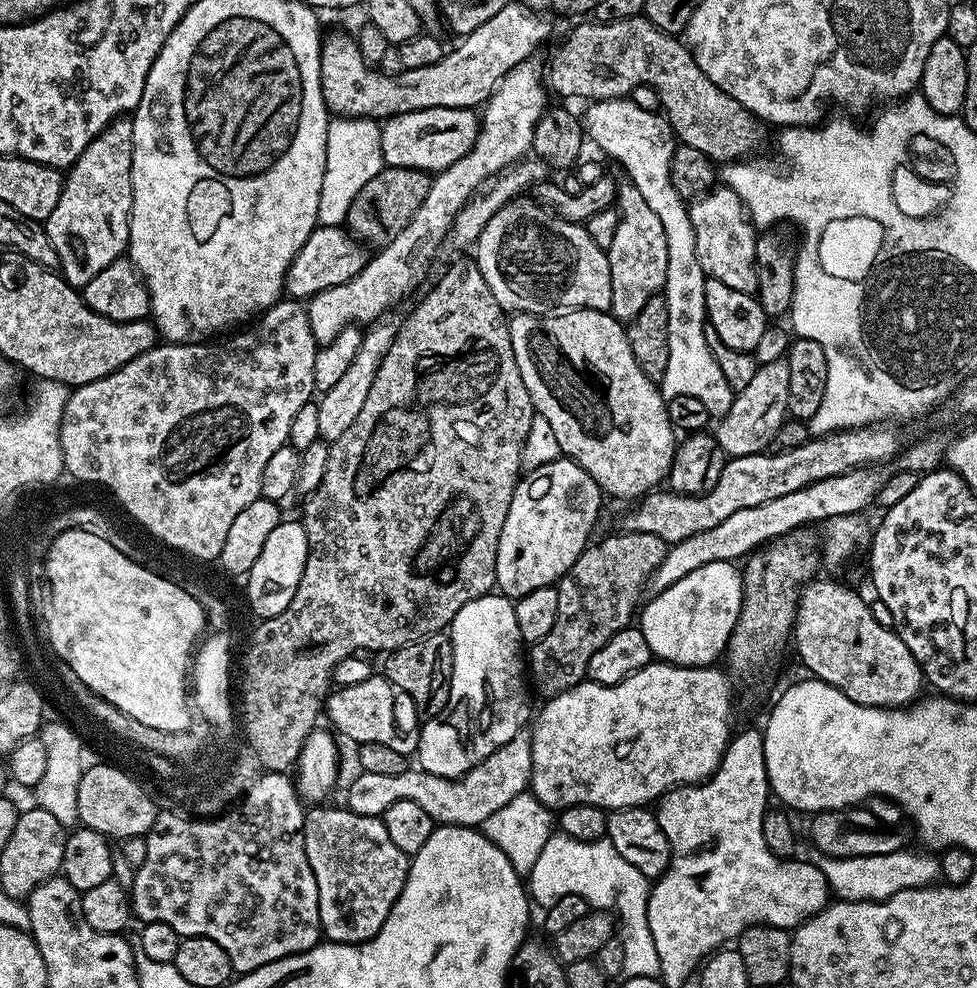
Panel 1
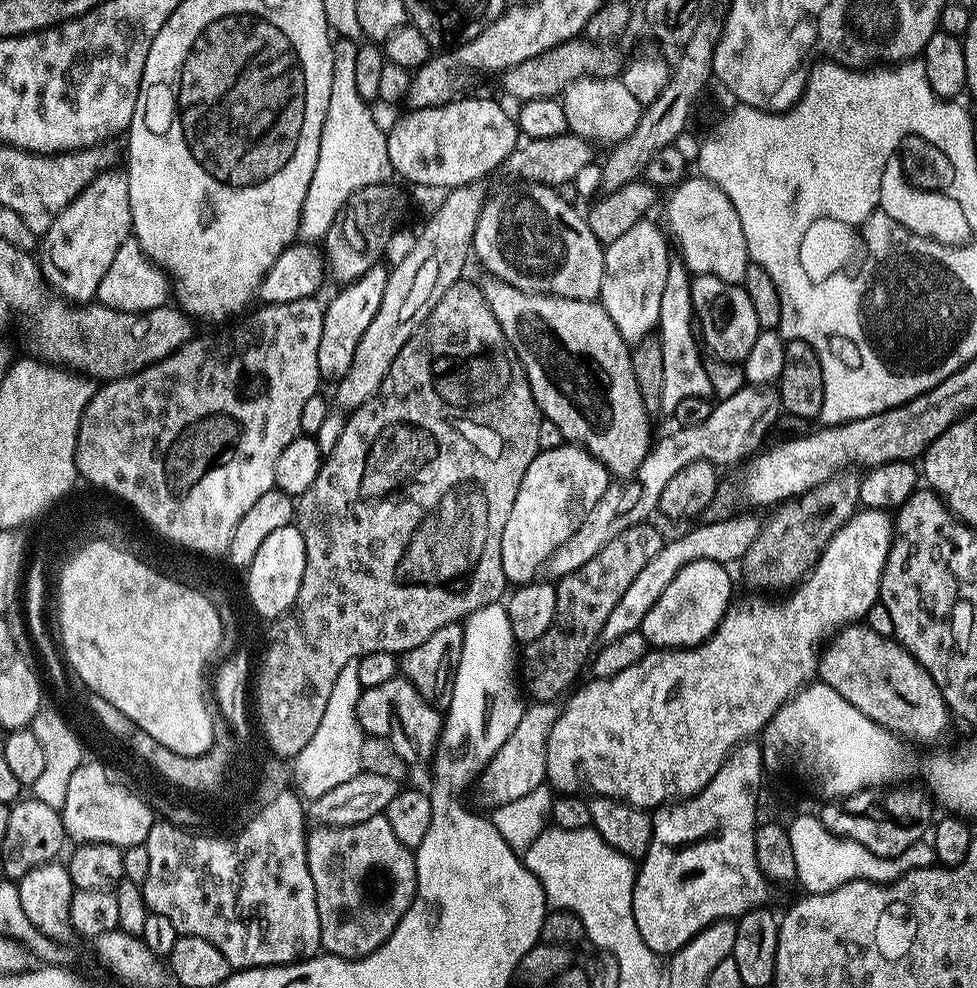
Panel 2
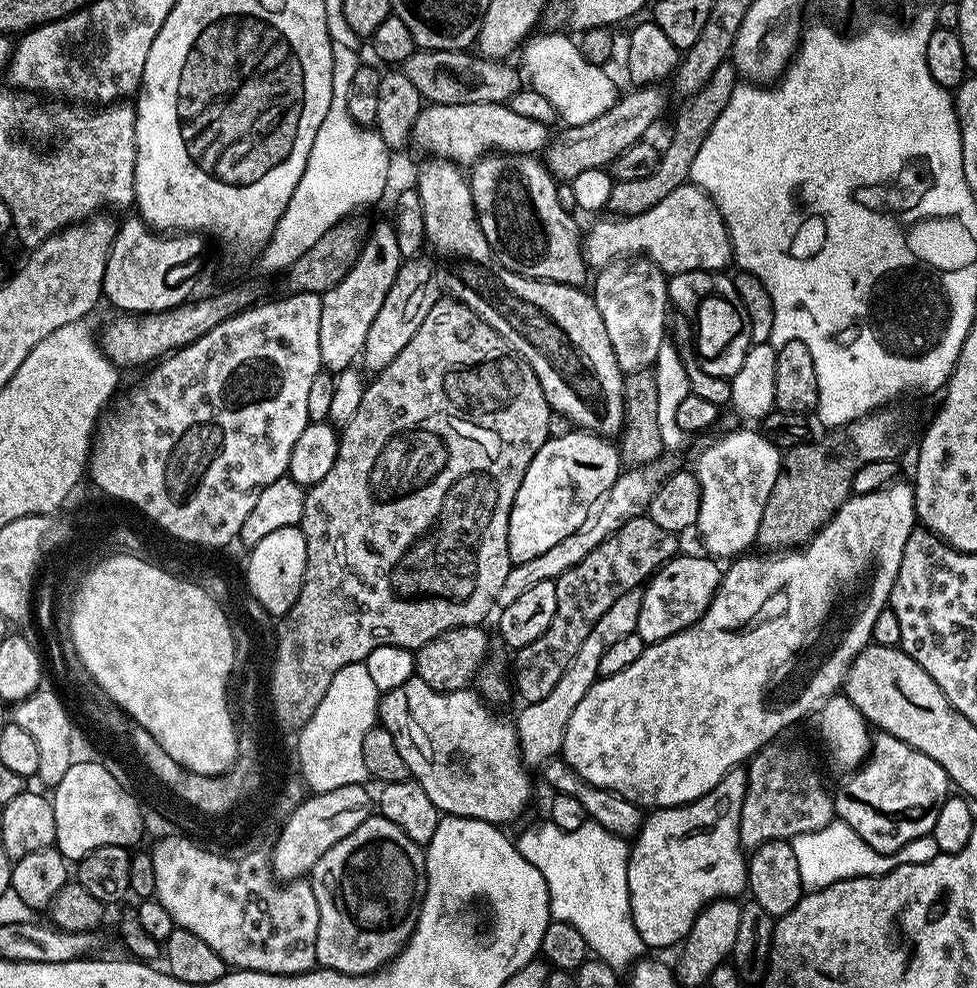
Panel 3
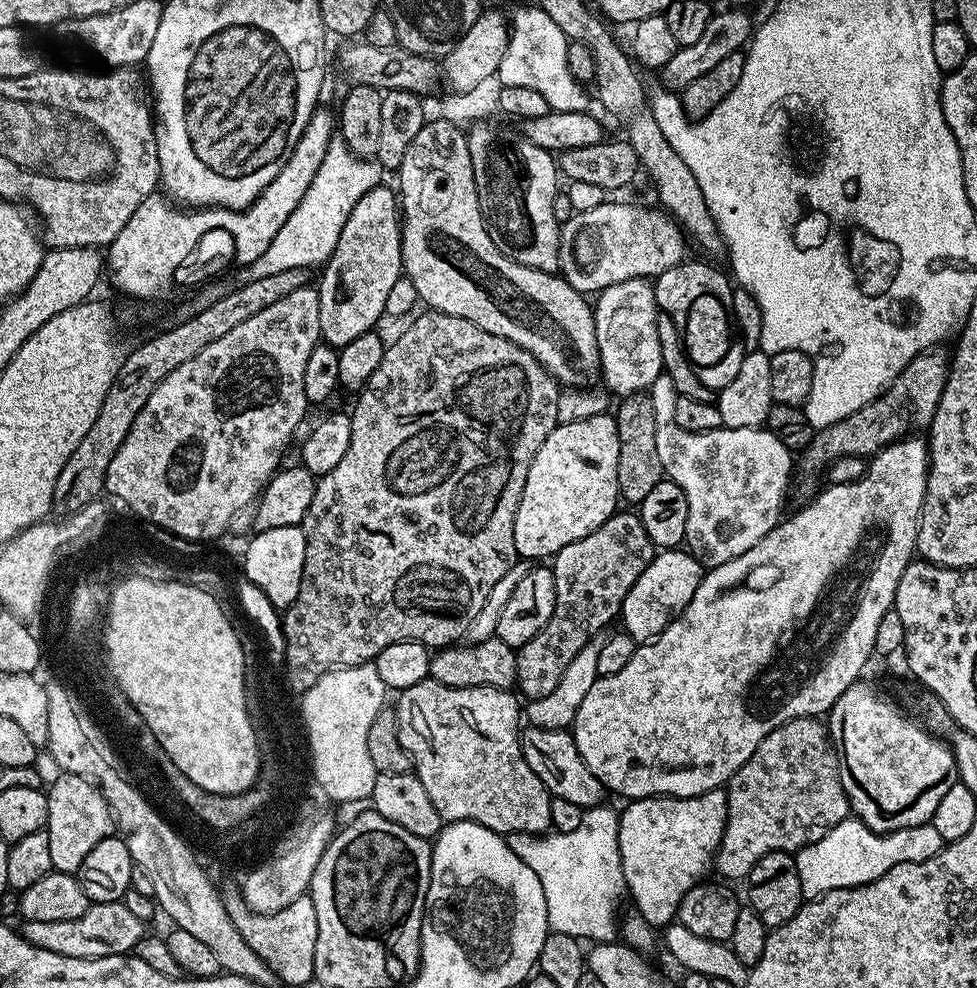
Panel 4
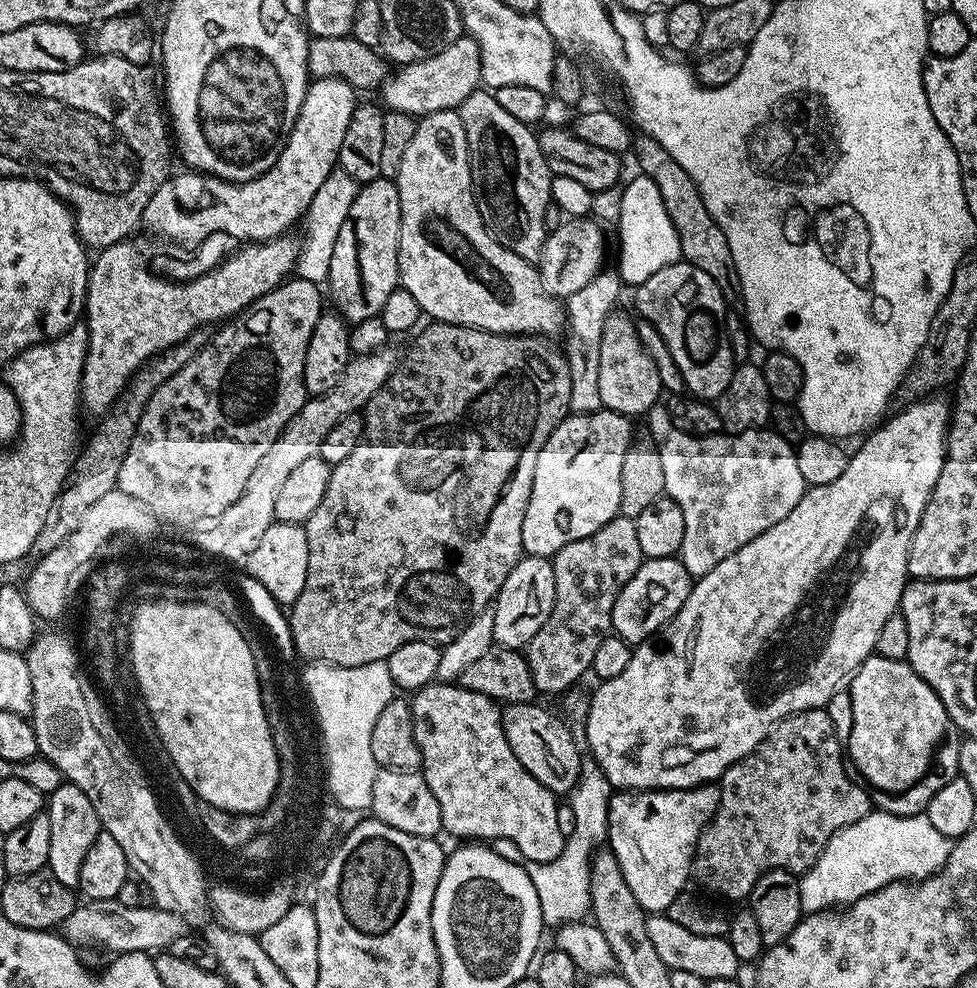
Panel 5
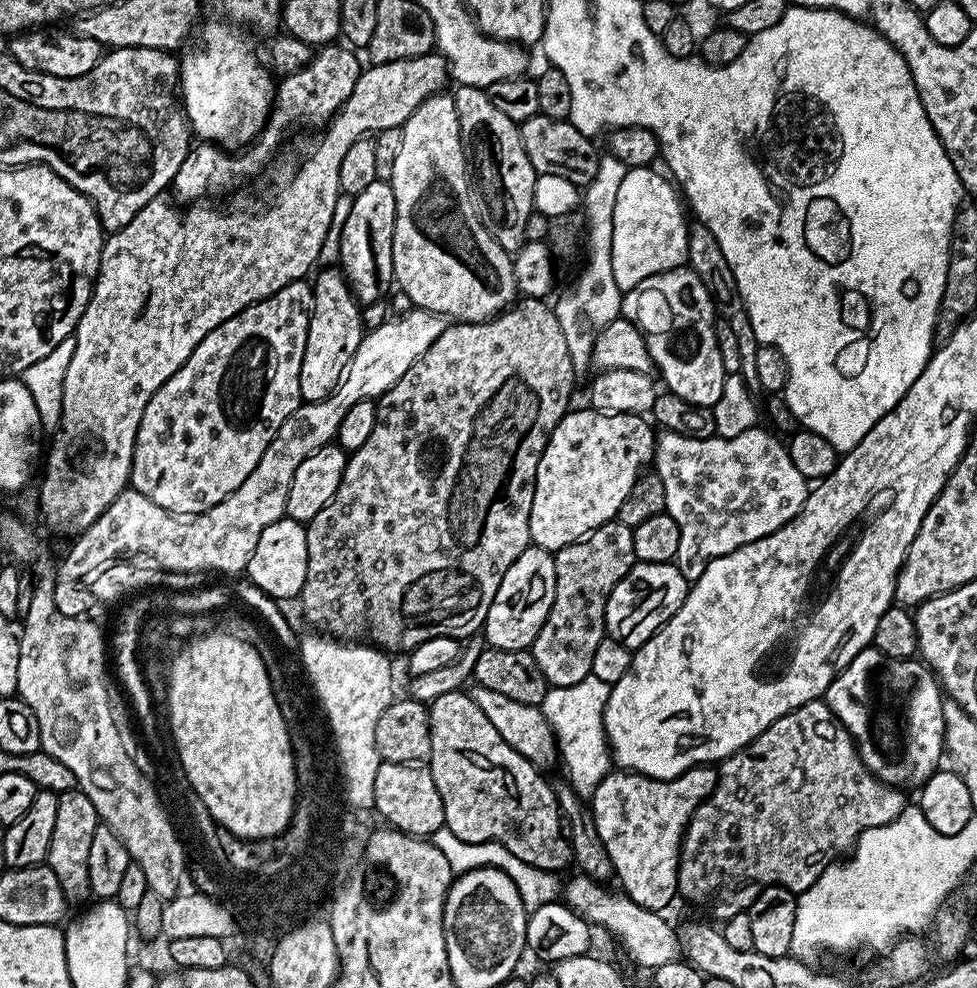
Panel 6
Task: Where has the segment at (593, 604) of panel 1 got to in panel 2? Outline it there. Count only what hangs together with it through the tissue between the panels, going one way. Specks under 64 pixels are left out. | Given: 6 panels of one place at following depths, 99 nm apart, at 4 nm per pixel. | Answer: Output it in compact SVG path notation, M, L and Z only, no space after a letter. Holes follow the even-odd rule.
M652 522L635 524L630 526L630 530L622 530L618 538L610 538L610 542L606 542L606 546L602 546L602 550L598 550L598 554L594 554L594 558L590 558L586 566L578 566L578 570L555 581L554 622L548 627L546 634L542 634L542 638L523 645L522 655L518 660L523 691L528 696L532 695L533 701L559 701L559 696L563 697L577 683L575 680L579 678L583 668L585 671L606 626L606 618L610 618L618 598L626 594L630 582L638 578L638 573L658 555L658 550L662 550L664 543L666 536Z

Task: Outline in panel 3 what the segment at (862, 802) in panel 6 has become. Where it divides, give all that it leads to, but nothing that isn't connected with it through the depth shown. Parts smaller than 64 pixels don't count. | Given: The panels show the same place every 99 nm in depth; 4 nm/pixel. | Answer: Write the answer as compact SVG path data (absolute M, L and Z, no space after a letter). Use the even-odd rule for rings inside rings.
M773 742L747 761L748 785L742 802L740 846L751 850L767 840L791 842L798 834L822 830L836 816L833 793L824 785L816 760L796 744Z

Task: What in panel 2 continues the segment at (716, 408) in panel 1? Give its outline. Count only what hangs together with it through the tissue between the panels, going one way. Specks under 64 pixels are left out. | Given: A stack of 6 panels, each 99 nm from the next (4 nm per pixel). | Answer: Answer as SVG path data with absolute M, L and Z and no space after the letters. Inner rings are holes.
M585 76L582 80L575 80L569 84L562 93L562 103L566 110L566 120L568 129L573 136L582 136L592 142L601 140L607 146L615 146L624 140L636 127L640 121L640 113L642 106L638 102L638 98L632 97L626 91L623 79L616 78L597 78L595 76ZM672 262L668 265L666 287L662 289L662 310L660 311L658 325L658 339L662 346L662 356L676 356L676 360L688 360L688 366L665 367L659 411L661 413L674 414L677 410L678 402L682 402L682 398L687 396L711 397L713 395L712 380L708 377L707 367L704 364L692 366L692 360L702 356L702 348L698 343L697 333L694 331L692 276L683 263L680 262Z

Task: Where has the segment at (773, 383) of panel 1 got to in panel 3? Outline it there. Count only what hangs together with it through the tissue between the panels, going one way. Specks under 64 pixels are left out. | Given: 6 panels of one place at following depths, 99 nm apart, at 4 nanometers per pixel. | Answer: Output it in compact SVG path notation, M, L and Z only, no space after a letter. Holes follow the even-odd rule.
M664 462L647 464L645 468L629 468L621 471L620 477L614 482L614 486L609 490L608 495L600 501L598 507L591 516L574 530L574 534L566 534L562 542L557 542L551 550L545 550L538 554L538 558L530 558L530 562L513 564L510 574L506 574L506 582L502 582L502 590L498 590L497 605L501 609L510 606L514 598L518 598L525 590L530 590L530 586L535 586L537 582L546 582L547 580L557 580L570 566L578 566L590 550L594 550L610 534L614 534L630 518L643 516L648 511L648 503L654 498L654 494L662 486L662 482L670 475L670 468L664 465Z

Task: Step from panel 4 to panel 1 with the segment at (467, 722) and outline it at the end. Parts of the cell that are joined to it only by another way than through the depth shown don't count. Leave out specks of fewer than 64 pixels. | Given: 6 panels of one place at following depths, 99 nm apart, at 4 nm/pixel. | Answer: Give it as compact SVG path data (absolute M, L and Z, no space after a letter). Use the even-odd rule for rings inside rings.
M374 674L366 678L366 682L358 682L355 686L329 691L326 701L326 720L328 716L329 722L333 724L331 727L341 737L344 735L346 739L353 740L353 745L381 744L390 746L390 750L407 753L408 740L396 725L396 699L398 699L398 693L387 676Z

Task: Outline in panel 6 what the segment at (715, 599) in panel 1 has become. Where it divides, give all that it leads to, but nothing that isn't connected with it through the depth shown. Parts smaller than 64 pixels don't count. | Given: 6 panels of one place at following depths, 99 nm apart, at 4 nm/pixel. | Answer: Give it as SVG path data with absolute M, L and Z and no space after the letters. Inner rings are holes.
M637 562L626 574L626 578L622 578L622 582L618 582L618 586L614 586L608 595L604 623L606 635L622 642L622 646L627 648L640 648L680 609L688 597L689 587L690 581L680 573L675 563Z

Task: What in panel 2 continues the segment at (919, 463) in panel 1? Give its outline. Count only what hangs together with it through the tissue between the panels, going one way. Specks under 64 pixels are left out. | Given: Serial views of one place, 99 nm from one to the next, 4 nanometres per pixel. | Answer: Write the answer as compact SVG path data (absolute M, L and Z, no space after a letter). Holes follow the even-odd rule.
M734 516L730 520L712 520L709 524L697 523L692 526L697 526L697 528L692 528L689 532L674 537L673 540L671 537L664 543L662 550L658 550L658 555L638 573L638 578L634 578L634 582L630 582L626 594L622 594L622 598L618 598L618 603L614 606L610 618L606 618L606 626L602 630L600 640L604 644L609 644L614 642L614 638L622 638L622 634L638 632L646 614L650 614L654 602L658 602L658 598L662 598L662 590L666 590L666 586L670 586L670 582L674 582L674 578L678 574L678 570L682 570L682 566L703 560L732 566L743 560L746 550L750 550L750 542L754 542L754 538L758 538L761 523L761 517Z

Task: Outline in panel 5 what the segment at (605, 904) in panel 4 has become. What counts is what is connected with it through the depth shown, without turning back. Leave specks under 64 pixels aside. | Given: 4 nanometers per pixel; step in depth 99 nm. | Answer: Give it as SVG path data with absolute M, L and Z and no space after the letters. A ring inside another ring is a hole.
M588 758L583 761L580 772L580 780L576 787L570 793L570 803L574 810L574 834L566 837L562 854L558 854L558 858L554 858L554 862L534 862L528 861L526 854L522 854L522 850L515 842L510 842L510 838L502 838L501 840L491 841L490 847L502 854L502 858L506 858L515 864L523 864L526 874L530 874L530 882L534 882L534 890L538 890L538 902L542 906L542 918L545 925L559 926L570 923L572 921L583 921L589 915L592 898L590 894L590 864L592 863L592 853L597 851L607 841L608 838L608 811L610 810L610 798L614 789L610 781L606 778L606 774L602 774L602 770L596 761Z

